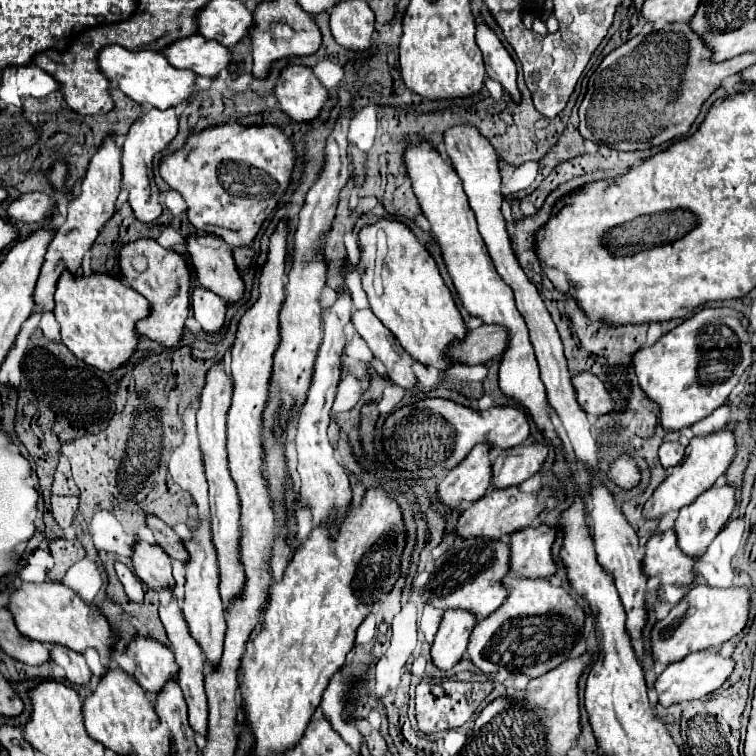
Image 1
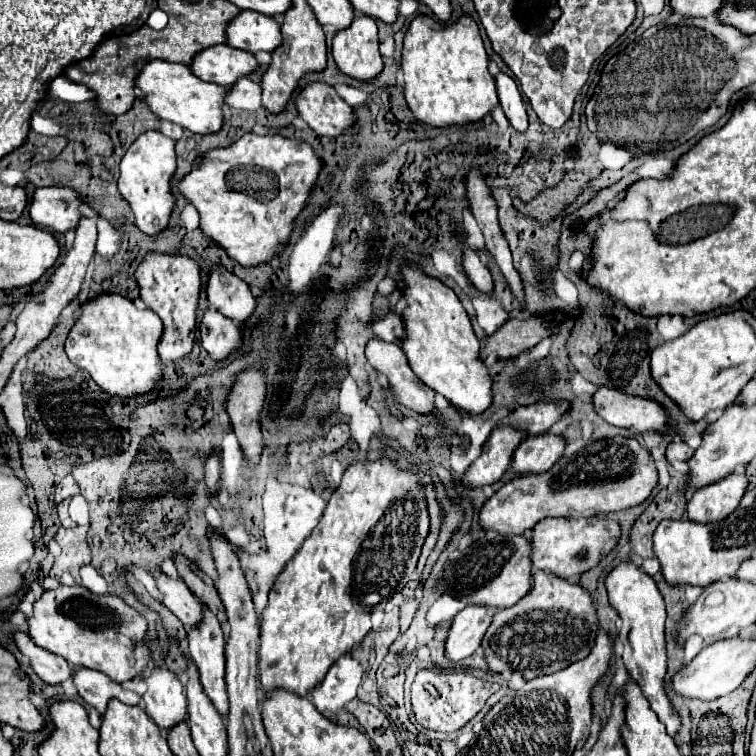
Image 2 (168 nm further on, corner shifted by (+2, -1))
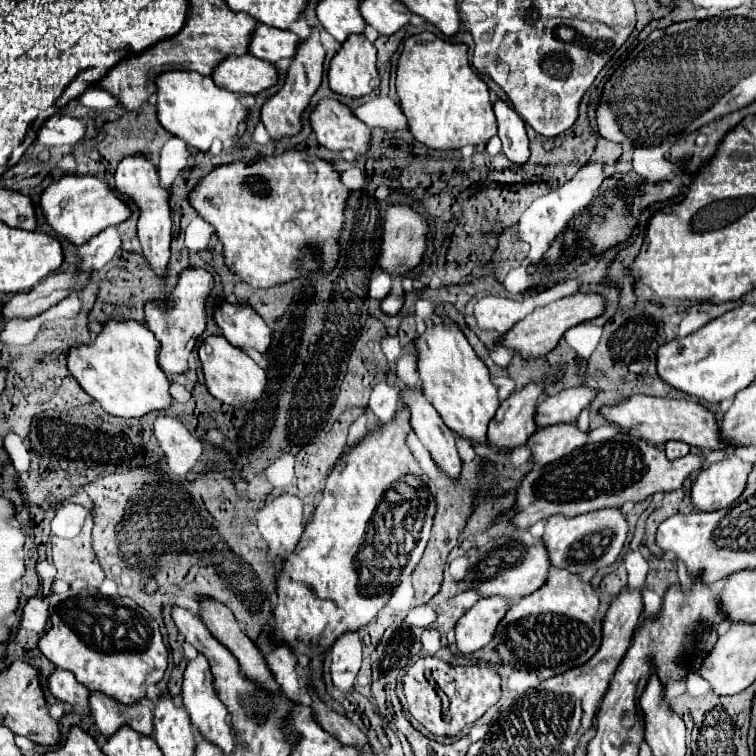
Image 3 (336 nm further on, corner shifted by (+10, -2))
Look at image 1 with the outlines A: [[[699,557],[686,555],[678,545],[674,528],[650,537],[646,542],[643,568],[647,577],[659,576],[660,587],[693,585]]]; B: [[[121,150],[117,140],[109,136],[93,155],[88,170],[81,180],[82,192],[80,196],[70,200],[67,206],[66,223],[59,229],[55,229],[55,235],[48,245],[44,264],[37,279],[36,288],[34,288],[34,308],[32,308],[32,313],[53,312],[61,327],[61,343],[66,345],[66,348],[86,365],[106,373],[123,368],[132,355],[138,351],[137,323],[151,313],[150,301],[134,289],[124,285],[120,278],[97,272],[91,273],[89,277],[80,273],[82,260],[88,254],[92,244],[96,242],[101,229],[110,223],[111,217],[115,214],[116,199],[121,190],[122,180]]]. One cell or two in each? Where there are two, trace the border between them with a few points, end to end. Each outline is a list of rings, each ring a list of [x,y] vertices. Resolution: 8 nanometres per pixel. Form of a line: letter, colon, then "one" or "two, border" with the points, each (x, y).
A: one
B: two, border (79, 273), (66, 270), (59, 277), (54, 288), (53, 312)

